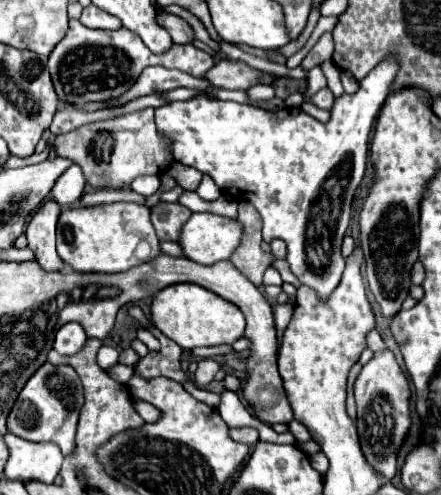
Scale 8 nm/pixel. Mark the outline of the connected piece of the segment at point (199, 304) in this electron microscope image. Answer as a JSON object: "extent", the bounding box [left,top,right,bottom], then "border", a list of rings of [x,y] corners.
{"extent":[150,283,244,349],"border":[[[178,283],[162,289],[150,305],[150,319],[158,331],[162,331],[168,339],[176,341],[182,349],[194,349],[194,347],[212,347],[222,343],[234,343],[244,335],[244,315],[228,303],[226,299],[220,299],[216,293],[190,283]]]}

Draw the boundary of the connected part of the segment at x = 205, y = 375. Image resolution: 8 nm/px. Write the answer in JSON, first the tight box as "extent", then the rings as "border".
{"extent":[194,359,220,385],"border":[[[204,359],[204,361],[200,361],[200,363],[198,363],[198,369],[196,369],[196,377],[194,377],[196,385],[208,385],[208,383],[216,377],[218,369],[220,369],[220,365],[218,365],[214,359]]]}

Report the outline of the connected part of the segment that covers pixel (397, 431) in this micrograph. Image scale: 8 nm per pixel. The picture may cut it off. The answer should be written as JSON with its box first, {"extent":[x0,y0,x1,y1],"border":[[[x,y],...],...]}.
{"extent":[354,351,412,479],"border":[[[382,351],[376,353],[372,361],[368,361],[356,383],[354,383],[354,397],[356,397],[356,407],[358,407],[358,437],[360,437],[360,447],[364,451],[366,461],[374,467],[376,473],[380,473],[384,479],[394,479],[398,465],[396,465],[396,455],[412,427],[412,417],[410,417],[410,383],[406,375],[402,373],[400,365],[396,363],[392,351]]]}

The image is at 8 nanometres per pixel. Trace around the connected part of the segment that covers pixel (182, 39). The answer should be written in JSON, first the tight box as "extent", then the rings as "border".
{"extent":[156,13,194,45],"border":[[[156,13],[156,23],[170,33],[172,43],[176,43],[176,45],[186,45],[186,43],[192,43],[192,39],[194,39],[194,33],[192,33],[190,25],[176,15]]]}

